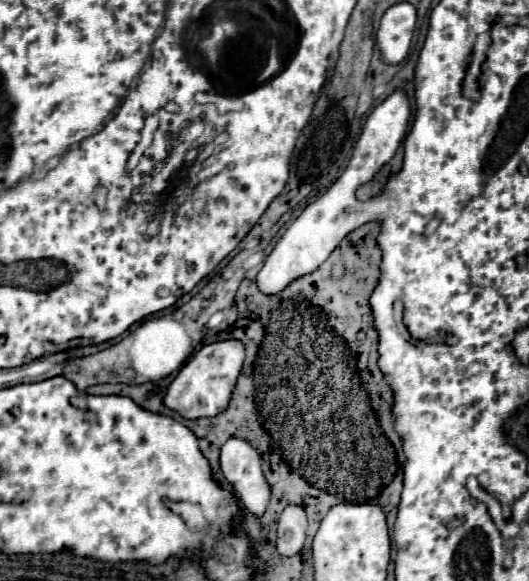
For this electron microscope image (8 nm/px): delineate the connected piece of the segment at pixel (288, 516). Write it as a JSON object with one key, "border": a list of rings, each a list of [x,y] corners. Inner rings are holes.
{"border":[[[290,504],[284,508],[278,520],[278,540],[276,548],[282,556],[294,556],[302,550],[306,540],[306,512]]]}

